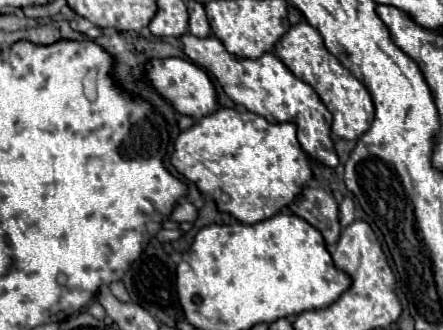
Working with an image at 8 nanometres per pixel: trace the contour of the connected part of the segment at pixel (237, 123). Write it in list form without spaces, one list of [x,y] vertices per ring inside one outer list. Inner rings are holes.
[[[218,109],[216,113],[200,119],[194,127],[184,131],[174,147],[176,151],[172,155],[172,165],[186,179],[196,183],[202,193],[210,193],[220,211],[228,211],[246,225],[266,221],[268,217],[284,211],[314,177],[312,159],[306,151],[302,151],[296,139],[296,125],[270,123],[262,115],[256,115],[248,109]]]

